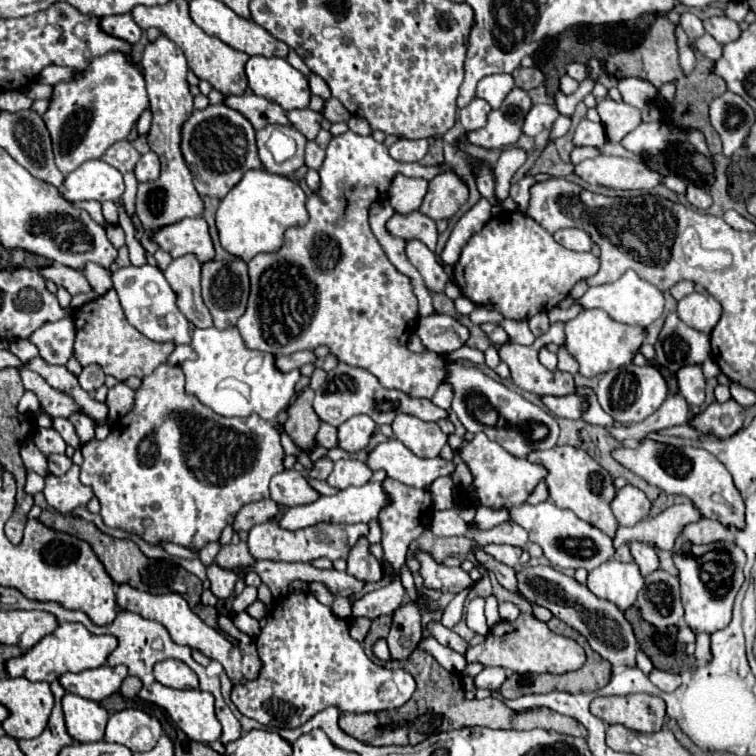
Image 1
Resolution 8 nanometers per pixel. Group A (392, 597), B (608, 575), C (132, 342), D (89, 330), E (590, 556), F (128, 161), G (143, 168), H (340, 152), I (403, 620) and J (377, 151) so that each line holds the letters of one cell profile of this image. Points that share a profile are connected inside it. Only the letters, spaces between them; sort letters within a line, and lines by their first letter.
A
B
C D
E
F
G
H J
I

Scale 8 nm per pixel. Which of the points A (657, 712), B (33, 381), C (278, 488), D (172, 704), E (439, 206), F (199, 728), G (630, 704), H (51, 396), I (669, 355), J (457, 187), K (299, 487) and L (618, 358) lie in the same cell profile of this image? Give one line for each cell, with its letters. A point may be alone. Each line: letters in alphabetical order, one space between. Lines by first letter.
A G
B H
C K
D F
E J
I
L

